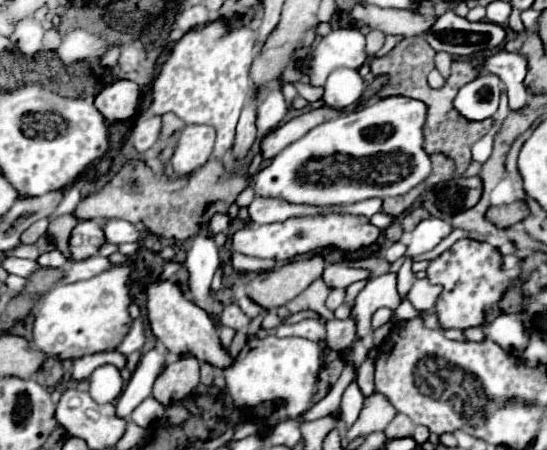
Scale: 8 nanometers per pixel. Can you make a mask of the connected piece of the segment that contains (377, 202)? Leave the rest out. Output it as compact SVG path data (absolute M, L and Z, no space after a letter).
M369 198L357 204L349 204L349 206L341 206L341 208L333 208L335 212L343 212L343 214L365 214L365 216L373 216L377 212L381 212L381 198Z

